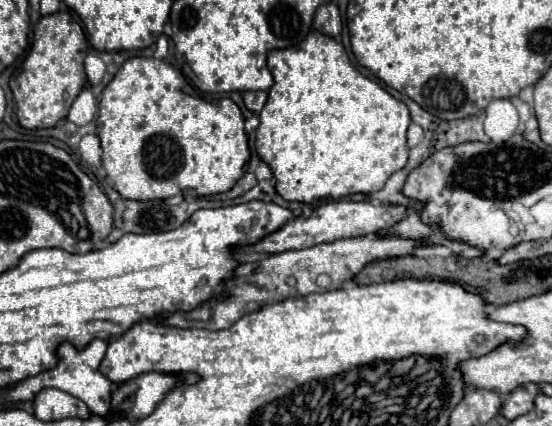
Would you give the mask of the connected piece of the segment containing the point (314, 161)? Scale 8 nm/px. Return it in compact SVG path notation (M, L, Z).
M312 31L298 47L290 47L290 49L274 49L268 53L268 69L274 77L274 85L268 91L268 101L264 105L264 109L260 111L260 125L256 129L256 153L258 157L270 165L274 177L276 177L276 191L286 199L286 201L300 201L300 203L314 203L318 199L330 197L330 199L342 199L342 197L350 197L356 193L376 193L384 187L384 183L388 181L388 177L392 173L396 173L398 169L402 169L408 161L408 145L406 145L406 129L410 123L410 111L408 107L394 99L380 83L364 77L348 59L346 49L336 43L332 37L324 37L324 33L320 31Z

